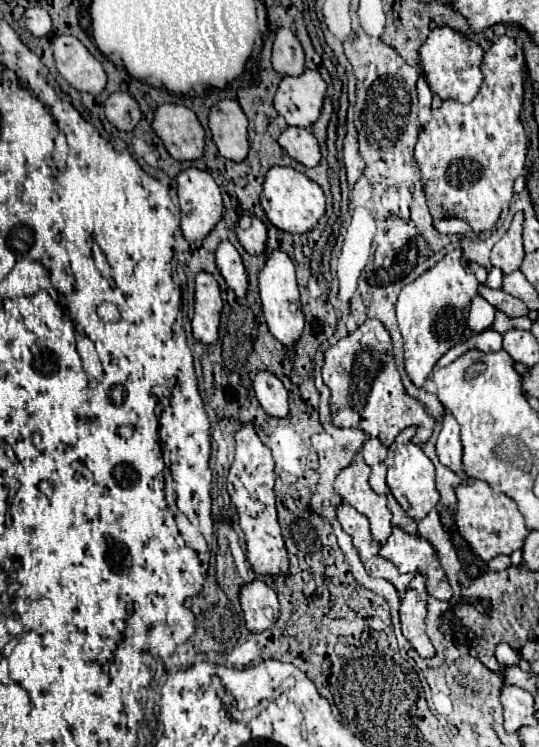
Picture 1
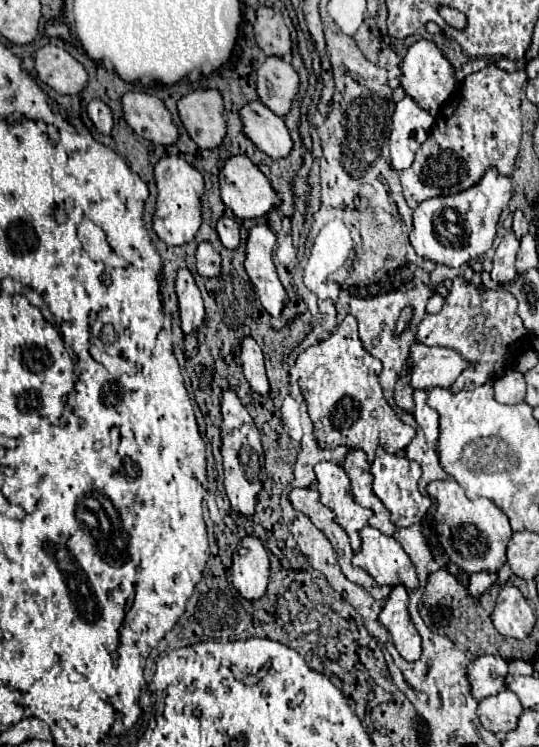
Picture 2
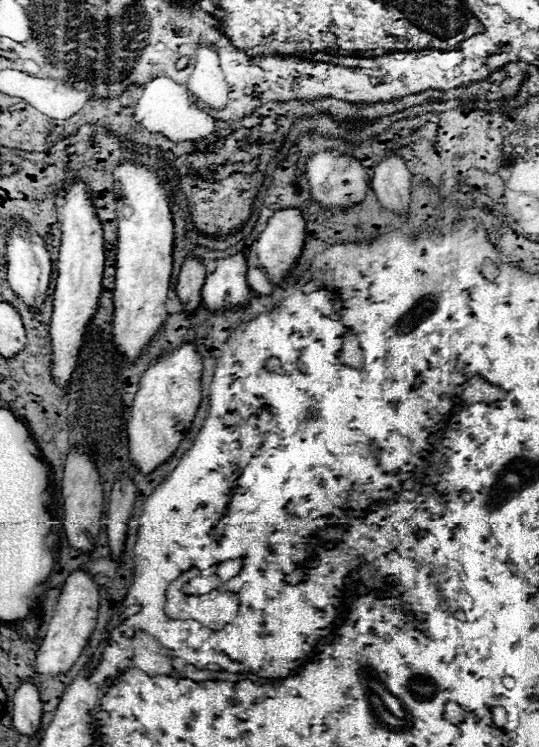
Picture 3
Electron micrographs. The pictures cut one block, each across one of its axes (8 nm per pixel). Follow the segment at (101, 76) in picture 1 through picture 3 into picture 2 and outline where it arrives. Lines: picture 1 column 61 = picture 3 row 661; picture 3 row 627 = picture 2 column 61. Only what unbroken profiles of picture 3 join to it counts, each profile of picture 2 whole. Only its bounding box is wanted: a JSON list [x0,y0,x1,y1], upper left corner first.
[34,46,86,94]

